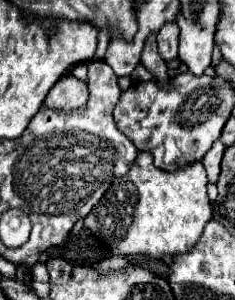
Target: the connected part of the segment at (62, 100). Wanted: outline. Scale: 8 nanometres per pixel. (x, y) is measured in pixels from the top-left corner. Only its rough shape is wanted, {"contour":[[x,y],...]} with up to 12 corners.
{"contour":[[66,72],[46,98],[48,108],[74,110],[88,100],[86,82]]}

